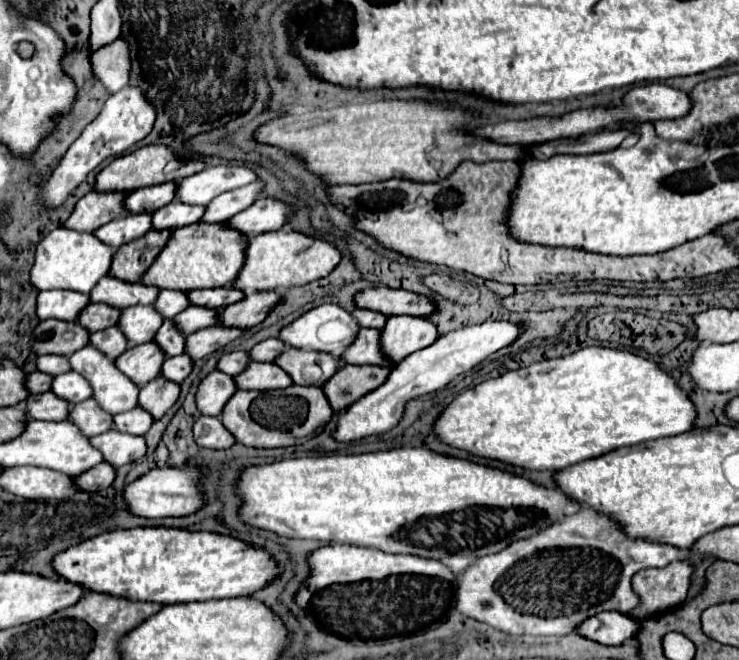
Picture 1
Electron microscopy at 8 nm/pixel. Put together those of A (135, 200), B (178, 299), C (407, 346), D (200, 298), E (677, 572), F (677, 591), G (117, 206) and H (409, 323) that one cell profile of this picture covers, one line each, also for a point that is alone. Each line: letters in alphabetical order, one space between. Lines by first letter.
A
B
C H
D
E F
G

